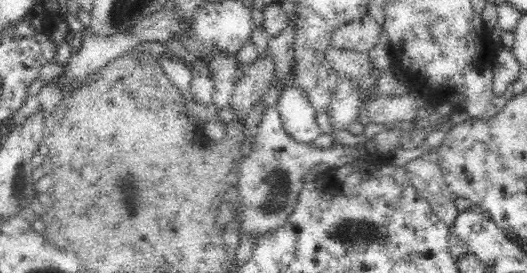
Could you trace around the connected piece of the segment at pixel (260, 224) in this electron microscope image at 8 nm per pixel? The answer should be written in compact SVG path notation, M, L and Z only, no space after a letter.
M277 103L267 105L262 111L259 131L254 135L249 157L243 157L240 164L239 182L239 236L261 238L272 230L283 228L293 214L299 195L303 190L303 177L325 168L343 168L343 165L358 161L359 149L347 145L328 149L311 148L297 143L284 130Z

